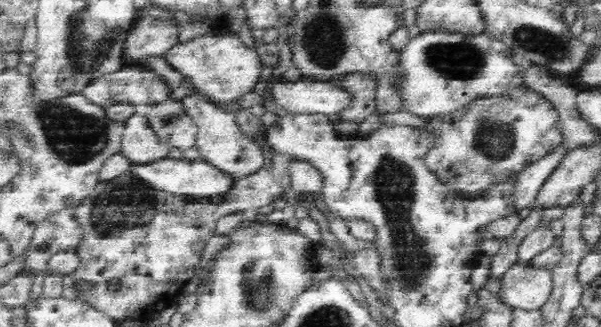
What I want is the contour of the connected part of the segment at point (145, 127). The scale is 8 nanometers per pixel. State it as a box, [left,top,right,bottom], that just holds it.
[120,110,173,165]

